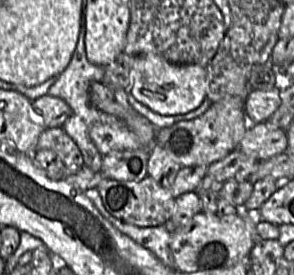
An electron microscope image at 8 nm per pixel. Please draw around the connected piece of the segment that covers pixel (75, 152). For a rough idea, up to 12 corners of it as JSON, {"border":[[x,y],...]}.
{"border":[[61,127],[40,134],[37,150],[55,151],[66,167],[84,165],[79,147]]}

